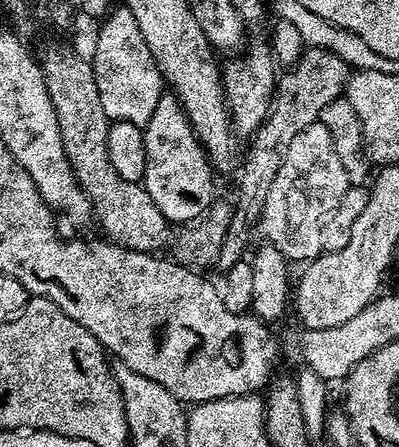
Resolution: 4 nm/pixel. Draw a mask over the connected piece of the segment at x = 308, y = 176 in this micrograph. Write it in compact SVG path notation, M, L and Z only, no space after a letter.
M320 122L308 124L306 128L302 128L300 132L294 134L290 144L287 145L282 163L267 190L262 213L256 222L257 231L259 228L261 234L266 237L263 239L269 245L278 247L290 262L295 262L295 260L312 261L323 253L321 238L324 222L341 202L349 185L348 177L343 171L343 165L339 161L338 152L334 149L330 132L327 131L326 126Z

